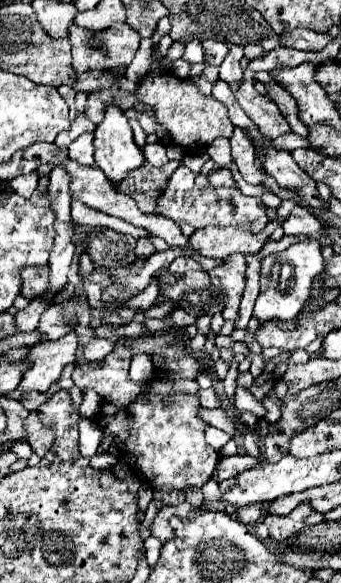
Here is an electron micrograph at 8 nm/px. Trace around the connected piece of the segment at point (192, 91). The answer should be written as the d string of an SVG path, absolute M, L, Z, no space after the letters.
M163 73L163 75L157 75L153 79L143 81L139 85L137 93L129 93L116 87L93 91L93 93L89 93L85 115L97 125L103 117L103 107L111 101L115 101L123 111L134 108L134 104L137 102L151 105L157 121L169 129L173 143L181 145L181 147L203 147L203 145L209 145L217 137L231 137L233 129L235 129L233 123L229 121L227 107L223 103L215 101L213 97L201 95L195 85L191 85L187 81L177 81L171 73Z

